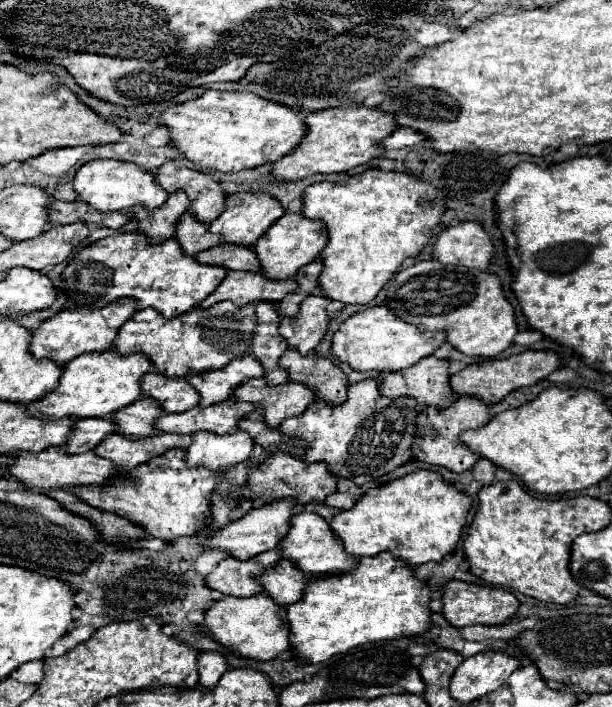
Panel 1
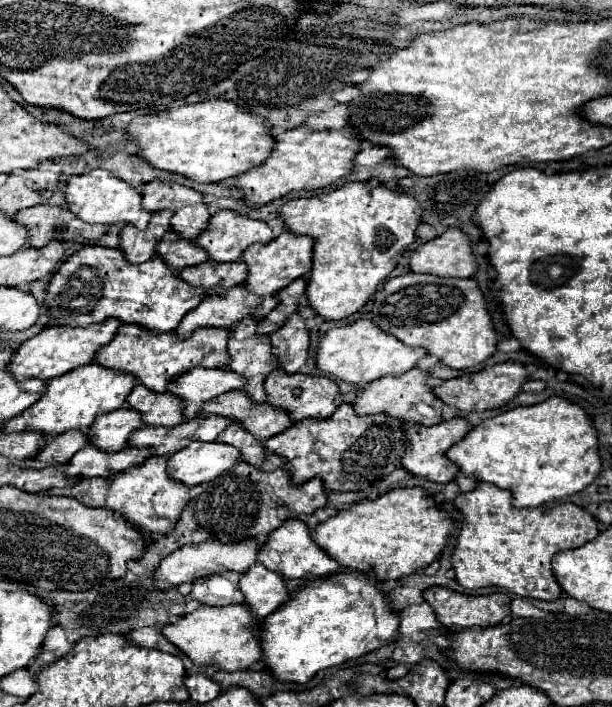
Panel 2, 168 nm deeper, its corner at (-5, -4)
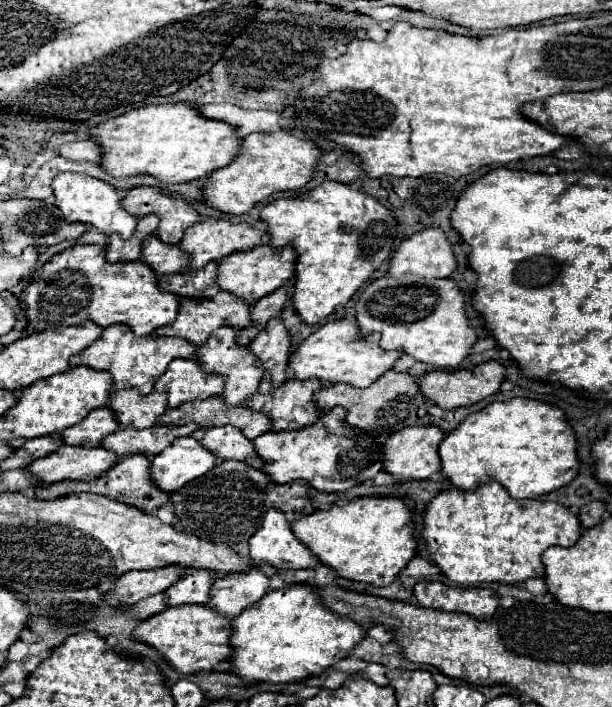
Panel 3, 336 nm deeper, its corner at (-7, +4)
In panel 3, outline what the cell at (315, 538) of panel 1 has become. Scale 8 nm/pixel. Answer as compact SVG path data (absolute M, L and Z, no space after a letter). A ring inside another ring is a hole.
M269 510L265 514L263 526L249 540L249 548L253 562L259 566L271 564L277 570L299 570L319 564L317 556L297 540L285 514L279 510Z

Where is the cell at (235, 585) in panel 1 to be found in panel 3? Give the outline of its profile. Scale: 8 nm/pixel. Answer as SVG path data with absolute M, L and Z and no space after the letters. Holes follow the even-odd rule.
M195 570L193 574L183 576L175 586L171 586L165 594L169 596L171 606L181 604L207 604L211 586L219 576L211 570Z

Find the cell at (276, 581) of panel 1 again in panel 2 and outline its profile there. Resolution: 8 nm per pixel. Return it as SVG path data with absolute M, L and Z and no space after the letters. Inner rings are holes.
M259 562L251 564L243 572L239 588L245 596L245 606L251 608L249 612L255 618L269 616L273 610L277 610L277 606L281 606L289 598L285 580Z

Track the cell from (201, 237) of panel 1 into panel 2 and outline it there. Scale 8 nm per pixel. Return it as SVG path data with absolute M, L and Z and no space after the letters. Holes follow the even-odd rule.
M173 230L165 232L165 236L155 248L155 254L163 258L165 264L169 264L169 268L173 270L181 270L187 266L197 266L197 264L207 262L207 254L201 248L197 248L189 240L183 240Z

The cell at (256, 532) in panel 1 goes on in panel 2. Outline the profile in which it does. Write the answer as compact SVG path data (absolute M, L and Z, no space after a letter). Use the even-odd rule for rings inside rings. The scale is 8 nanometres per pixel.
M207 540L203 544L187 544L169 556L161 560L161 564L153 572L153 584L157 584L157 590L169 590L173 586L181 586L185 582L193 582L201 576L211 576L217 572L233 570L233 572L245 572L247 566L251 566L257 560L257 550L261 542L259 540L243 540L235 544L223 544L219 540Z

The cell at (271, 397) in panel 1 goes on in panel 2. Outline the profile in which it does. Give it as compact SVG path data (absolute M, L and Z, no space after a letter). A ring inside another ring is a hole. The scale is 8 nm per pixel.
M241 390L209 400L209 404L203 404L199 416L225 416L229 420L237 420L259 442L287 430L293 424L283 410L273 410L269 404L257 404Z

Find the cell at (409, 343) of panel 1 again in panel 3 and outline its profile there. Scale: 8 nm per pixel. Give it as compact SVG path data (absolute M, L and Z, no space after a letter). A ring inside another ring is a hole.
M341 318L335 322L323 324L317 332L313 332L301 346L295 348L289 360L291 374L295 378L317 378L321 382L345 382L359 388L367 388L371 382L375 382L383 372L391 370L393 364L403 356L403 350L383 350L379 346L377 332L371 332L367 336L361 334L359 324L355 318Z

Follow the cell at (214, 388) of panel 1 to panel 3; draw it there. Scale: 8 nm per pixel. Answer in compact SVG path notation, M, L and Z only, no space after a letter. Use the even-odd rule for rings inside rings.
M173 360L167 372L155 382L155 390L169 394L169 406L177 408L193 398L207 398L221 394L225 380L219 374L207 372L195 360Z

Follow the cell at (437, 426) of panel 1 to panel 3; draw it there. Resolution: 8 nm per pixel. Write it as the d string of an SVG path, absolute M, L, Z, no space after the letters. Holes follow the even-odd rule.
M407 426L395 432L383 448L383 462L385 470L393 474L397 480L427 480L435 472L441 472L441 458L439 458L439 444L445 438L445 430L439 426Z

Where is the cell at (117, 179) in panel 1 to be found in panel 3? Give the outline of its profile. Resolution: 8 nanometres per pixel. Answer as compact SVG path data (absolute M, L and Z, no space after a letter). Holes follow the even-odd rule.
M61 172L53 180L53 192L55 192L55 204L63 212L65 220L69 222L81 222L81 224L91 224L99 232L105 234L119 234L123 238L131 238L139 218L131 216L123 206L125 190L119 190L99 178L93 178L89 174L79 174L79 172Z

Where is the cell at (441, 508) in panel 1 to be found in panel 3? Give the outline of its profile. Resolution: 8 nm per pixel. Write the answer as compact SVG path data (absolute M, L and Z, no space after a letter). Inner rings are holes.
M399 496L355 498L345 506L317 510L293 522L295 536L339 576L389 586L417 552L413 510Z

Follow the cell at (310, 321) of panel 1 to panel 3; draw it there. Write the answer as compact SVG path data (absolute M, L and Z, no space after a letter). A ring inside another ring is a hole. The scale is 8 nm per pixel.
M281 318L269 320L249 348L255 352L255 356L259 356L265 370L271 374L273 386L279 386L287 380L287 364L293 352L293 342L291 332L285 328Z

